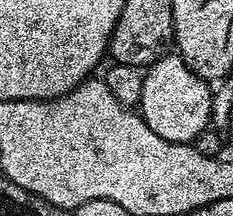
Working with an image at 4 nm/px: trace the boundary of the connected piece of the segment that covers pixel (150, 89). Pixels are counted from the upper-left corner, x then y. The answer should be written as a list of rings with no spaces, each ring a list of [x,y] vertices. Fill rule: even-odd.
[[[170,51],[144,70],[143,95],[139,102],[141,118],[159,135],[171,143],[188,145],[210,128],[213,119],[213,89],[187,63],[183,63],[176,51]]]

